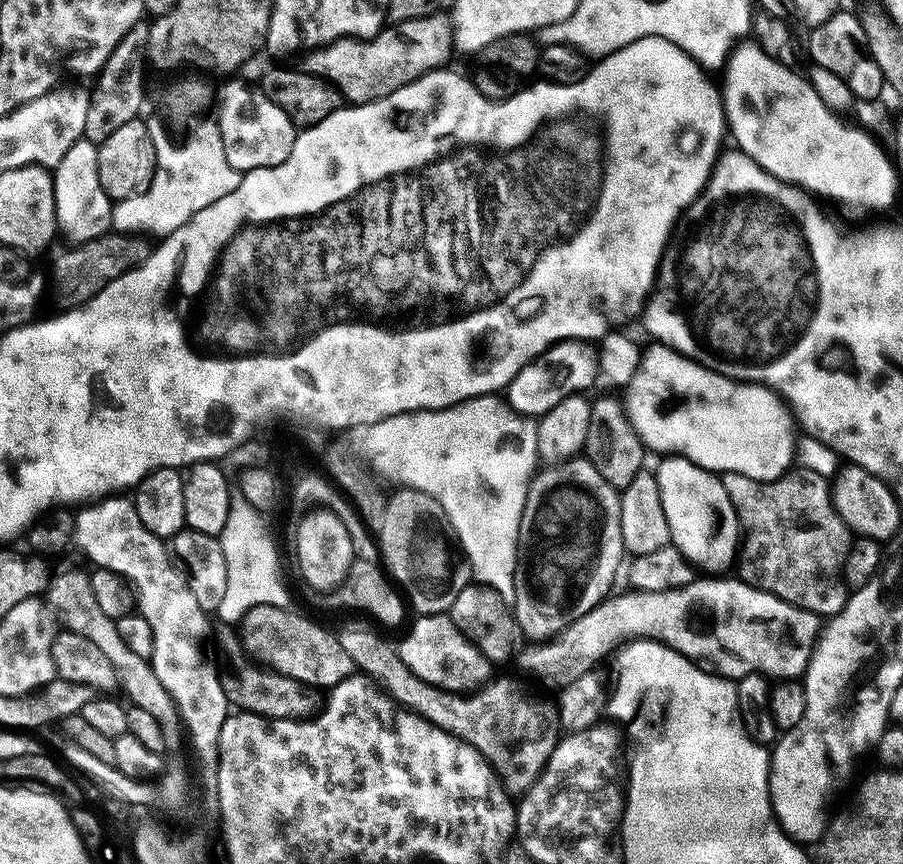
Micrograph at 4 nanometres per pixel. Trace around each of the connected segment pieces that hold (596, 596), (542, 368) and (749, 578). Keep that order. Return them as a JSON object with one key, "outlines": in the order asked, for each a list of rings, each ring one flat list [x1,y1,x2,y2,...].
{"outlines":[[[574,458,549,472,552,473,548,477,537,475,529,487,516,543,514,611,521,633,527,639,529,636,532,642,548,642,558,637,591,608,597,608,613,591,616,571,619,568,621,571,626,556,622,542,620,492,612,488,586,458]],[[561,340,531,360,527,366,508,383,509,401,525,415,540,416,550,411,567,396,587,393,588,387,598,380,598,352,586,340]],[[796,466,776,480,755,480,737,472,723,473,730,500,740,515,743,528,742,547,738,552,739,579,763,592,774,594,794,606,821,618,837,616,848,601,850,589,844,582,844,563,854,533,842,522,832,501,829,477]]]}

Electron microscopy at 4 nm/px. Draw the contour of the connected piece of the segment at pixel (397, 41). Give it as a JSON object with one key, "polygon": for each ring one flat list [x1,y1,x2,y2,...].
{"polygon":[[436,11,401,24,385,26,370,40,345,38,311,51,303,57,303,71,327,77,352,104,369,104,372,100,386,98,419,76,443,69,454,53,452,21,445,13,443,16]]}

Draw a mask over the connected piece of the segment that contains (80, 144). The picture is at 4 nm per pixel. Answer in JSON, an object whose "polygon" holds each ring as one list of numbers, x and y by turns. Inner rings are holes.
{"polygon":[[86,139,77,140,70,150,58,162,54,169,52,181,54,182,54,198,56,199,56,222,61,233,64,232,72,239,73,245,79,246,88,240,98,238,96,228,105,233,109,228,104,225,104,204,108,195,102,190,102,182,98,182,97,145]]}

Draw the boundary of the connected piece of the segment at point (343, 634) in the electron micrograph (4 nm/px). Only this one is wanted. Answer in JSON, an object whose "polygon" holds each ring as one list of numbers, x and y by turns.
{"polygon":[[372,628,339,629,340,645,350,654,353,665,372,677,397,704,425,716,432,724,453,732,460,740,473,744,495,766,497,775,506,781,509,793,523,794,544,768,556,744,562,738,557,709,544,700,535,700,512,680,493,679,471,693,445,692,415,676,400,661,400,653]]}

